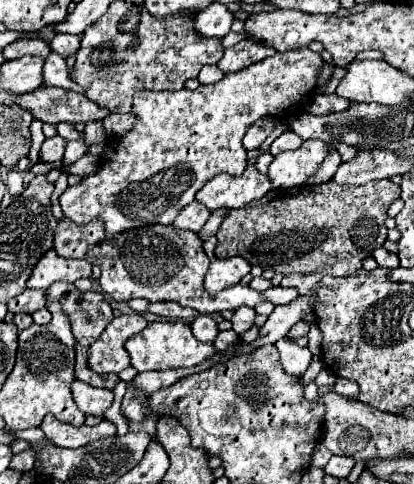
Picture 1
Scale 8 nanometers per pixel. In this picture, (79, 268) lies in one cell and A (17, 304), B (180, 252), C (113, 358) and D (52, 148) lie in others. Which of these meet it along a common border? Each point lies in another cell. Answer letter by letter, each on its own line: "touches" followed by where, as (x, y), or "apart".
A: touches (36, 288)
B: touches (71, 258)
C: apart
D: apart

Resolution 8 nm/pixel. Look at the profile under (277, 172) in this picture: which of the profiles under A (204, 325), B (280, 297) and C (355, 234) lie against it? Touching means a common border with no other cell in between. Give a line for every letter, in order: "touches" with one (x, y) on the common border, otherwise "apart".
A: apart
B: apart
C: touches (290, 188)

